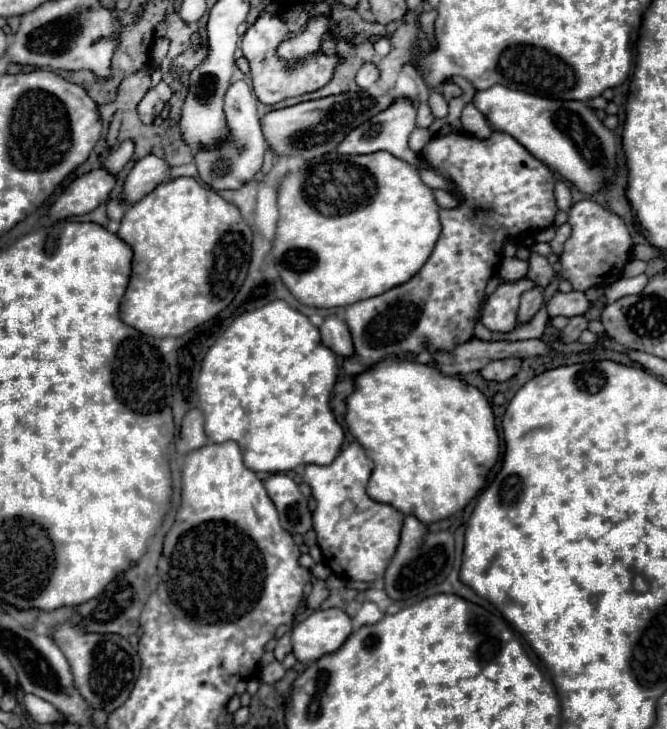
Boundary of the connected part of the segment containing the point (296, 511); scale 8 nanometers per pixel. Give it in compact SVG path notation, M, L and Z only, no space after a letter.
M272 474L266 480L266 492L276 504L280 524L290 534L304 534L312 528L312 514L308 510L308 500L300 492L298 484L286 474Z

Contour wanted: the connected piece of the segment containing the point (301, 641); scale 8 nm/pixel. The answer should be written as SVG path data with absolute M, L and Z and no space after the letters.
M316 610L306 620L294 626L292 654L304 664L316 662L316 658L336 652L352 632L352 618L344 610Z

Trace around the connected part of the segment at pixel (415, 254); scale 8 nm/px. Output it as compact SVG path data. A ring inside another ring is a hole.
M334 152L310 160L298 172L290 172L282 178L278 210L280 218L272 246L274 266L294 298L314 308L350 306L408 282L408 278L424 266L440 234L438 204L432 190L420 180L416 166L388 152L364 156Z

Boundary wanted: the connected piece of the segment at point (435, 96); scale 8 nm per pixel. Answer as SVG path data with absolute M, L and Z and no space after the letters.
M440 92L430 94L430 108L432 108L434 118L446 118L448 116L448 102L444 100L444 96Z

